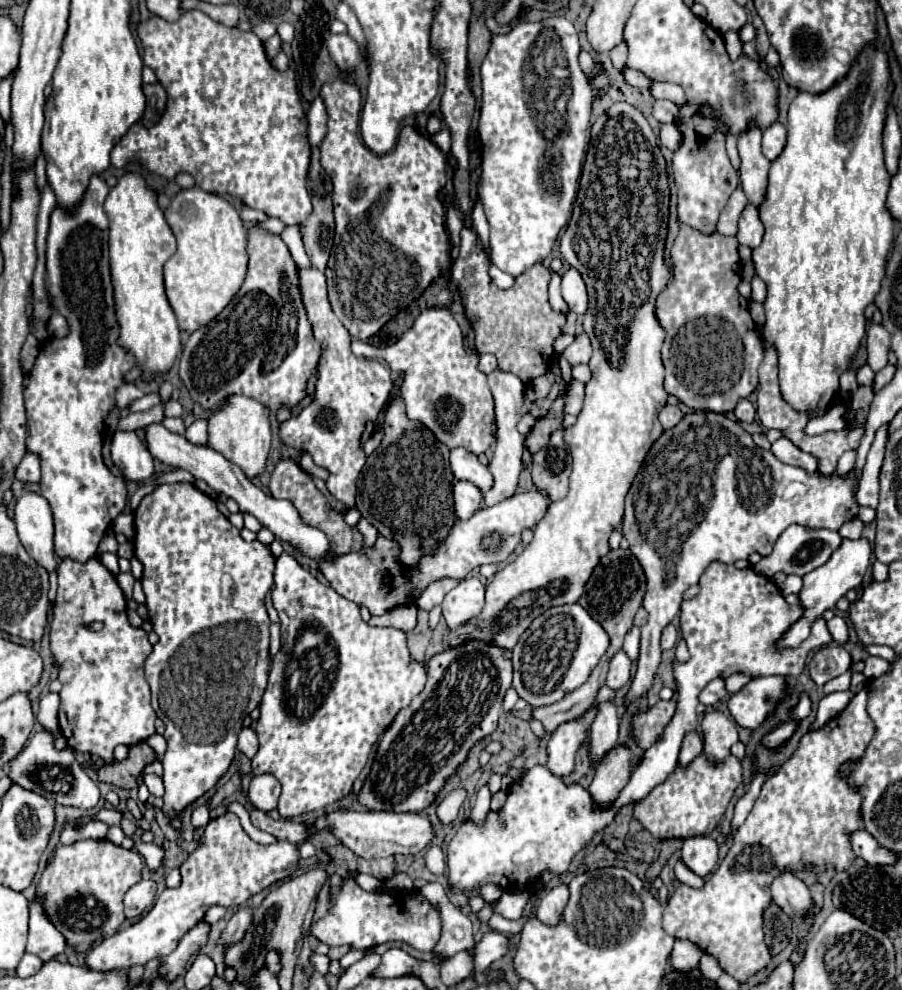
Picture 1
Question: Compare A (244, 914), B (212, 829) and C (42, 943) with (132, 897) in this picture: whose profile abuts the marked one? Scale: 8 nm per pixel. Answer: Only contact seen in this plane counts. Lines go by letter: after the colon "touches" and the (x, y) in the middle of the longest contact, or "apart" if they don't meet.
A: apart
B: touches (149, 907)
C: apart

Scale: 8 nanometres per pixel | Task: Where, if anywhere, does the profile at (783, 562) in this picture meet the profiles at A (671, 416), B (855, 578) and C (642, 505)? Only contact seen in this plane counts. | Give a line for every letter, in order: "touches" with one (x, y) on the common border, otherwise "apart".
A: apart
B: touches (825, 561)
C: touches (799, 524)

